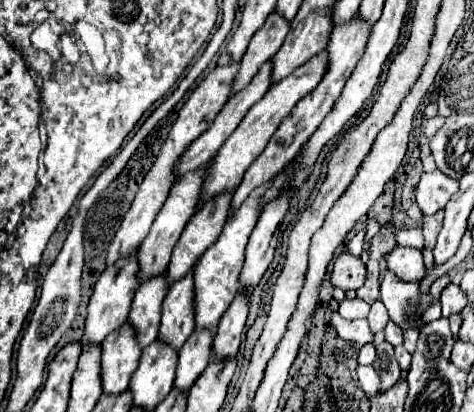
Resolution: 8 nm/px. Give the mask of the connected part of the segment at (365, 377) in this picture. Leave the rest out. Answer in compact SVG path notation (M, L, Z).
M359 366L357 368L357 378L359 378L361 388L367 394L371 394L371 396L379 396L381 394L381 378L373 370L373 366Z

